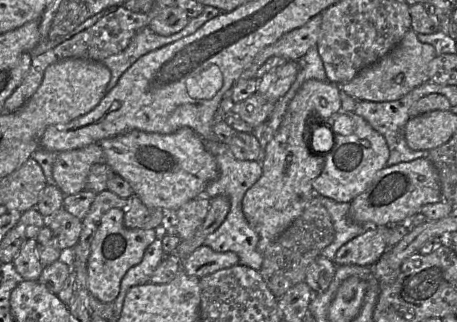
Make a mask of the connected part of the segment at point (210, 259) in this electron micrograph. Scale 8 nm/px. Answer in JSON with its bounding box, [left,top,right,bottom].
[181,245,239,279]

